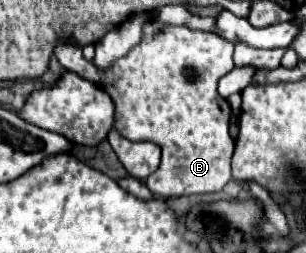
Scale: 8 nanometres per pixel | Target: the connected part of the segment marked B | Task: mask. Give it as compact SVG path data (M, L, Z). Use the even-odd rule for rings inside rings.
M153 19L147 21L143 27L143 41L105 73L97 71L93 63L85 61L81 49L73 43L59 43L55 55L67 71L73 71L83 79L99 83L111 95L115 103L115 129L123 137L131 141L155 141L161 147L160 165L145 180L146 186L153 194L161 197L180 197L193 193L215 193L221 191L221 187L229 181L231 155L235 147L235 141L229 133L232 111L227 99L221 97L217 91L219 79L235 67L233 45L229 41L223 41L215 33L191 31L187 27L165 25ZM185 71L191 71L193 77L187 77Z

